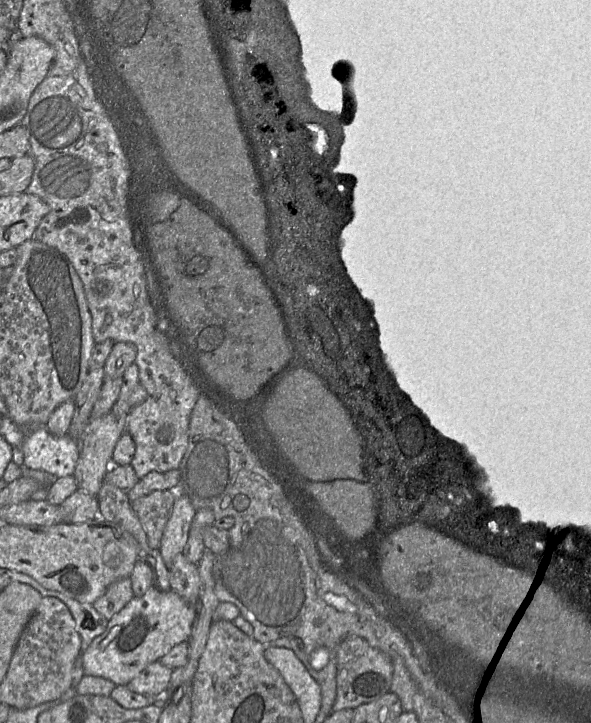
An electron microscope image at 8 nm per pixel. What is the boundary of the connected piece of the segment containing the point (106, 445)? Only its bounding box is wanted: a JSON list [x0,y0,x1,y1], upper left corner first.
[74,411,126,497]

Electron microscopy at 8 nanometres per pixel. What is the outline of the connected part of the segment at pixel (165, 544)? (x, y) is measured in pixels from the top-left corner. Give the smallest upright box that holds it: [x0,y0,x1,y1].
[159,491,196,569]

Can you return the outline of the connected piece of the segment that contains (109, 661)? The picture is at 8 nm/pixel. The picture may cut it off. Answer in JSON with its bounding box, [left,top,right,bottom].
[83,586,196,686]

